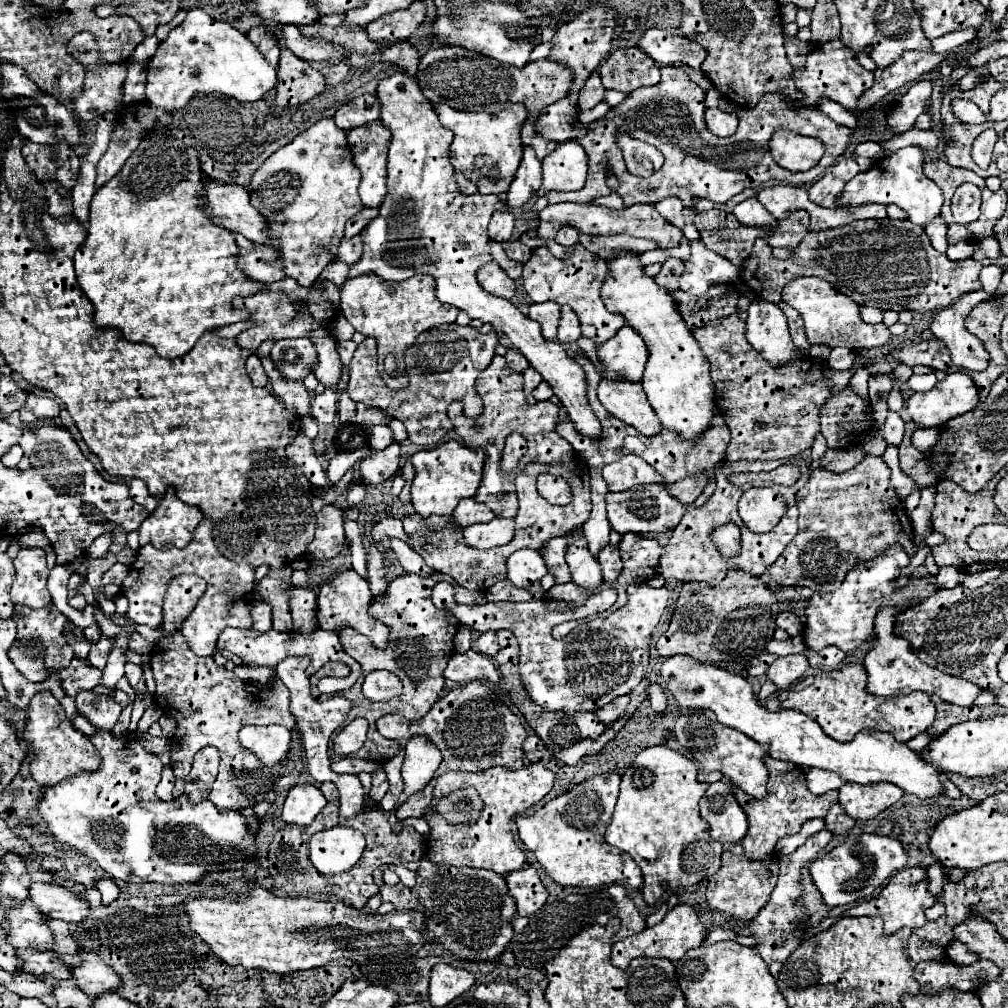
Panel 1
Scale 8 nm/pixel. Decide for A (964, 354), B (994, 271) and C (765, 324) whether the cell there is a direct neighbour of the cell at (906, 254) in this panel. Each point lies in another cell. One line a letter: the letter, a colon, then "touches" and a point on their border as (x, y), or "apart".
A: touches (956, 300)
B: touches (979, 279)
C: touches (786, 322)

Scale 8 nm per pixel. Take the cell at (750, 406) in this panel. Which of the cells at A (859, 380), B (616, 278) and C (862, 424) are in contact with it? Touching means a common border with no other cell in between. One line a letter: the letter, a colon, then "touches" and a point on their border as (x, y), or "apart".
A: touches (856, 370)
B: touches (709, 364)
C: touches (819, 414)

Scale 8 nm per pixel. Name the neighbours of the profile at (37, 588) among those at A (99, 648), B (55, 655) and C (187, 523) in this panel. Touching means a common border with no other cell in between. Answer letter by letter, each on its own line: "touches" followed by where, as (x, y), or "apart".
A: apart
B: touches (32, 607)
C: apart

